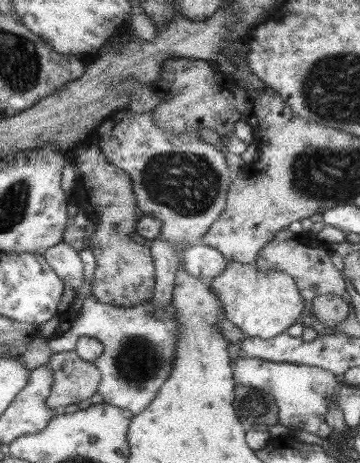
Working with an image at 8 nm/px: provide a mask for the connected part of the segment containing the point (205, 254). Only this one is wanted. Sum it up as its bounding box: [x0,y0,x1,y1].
[182,242,230,285]

